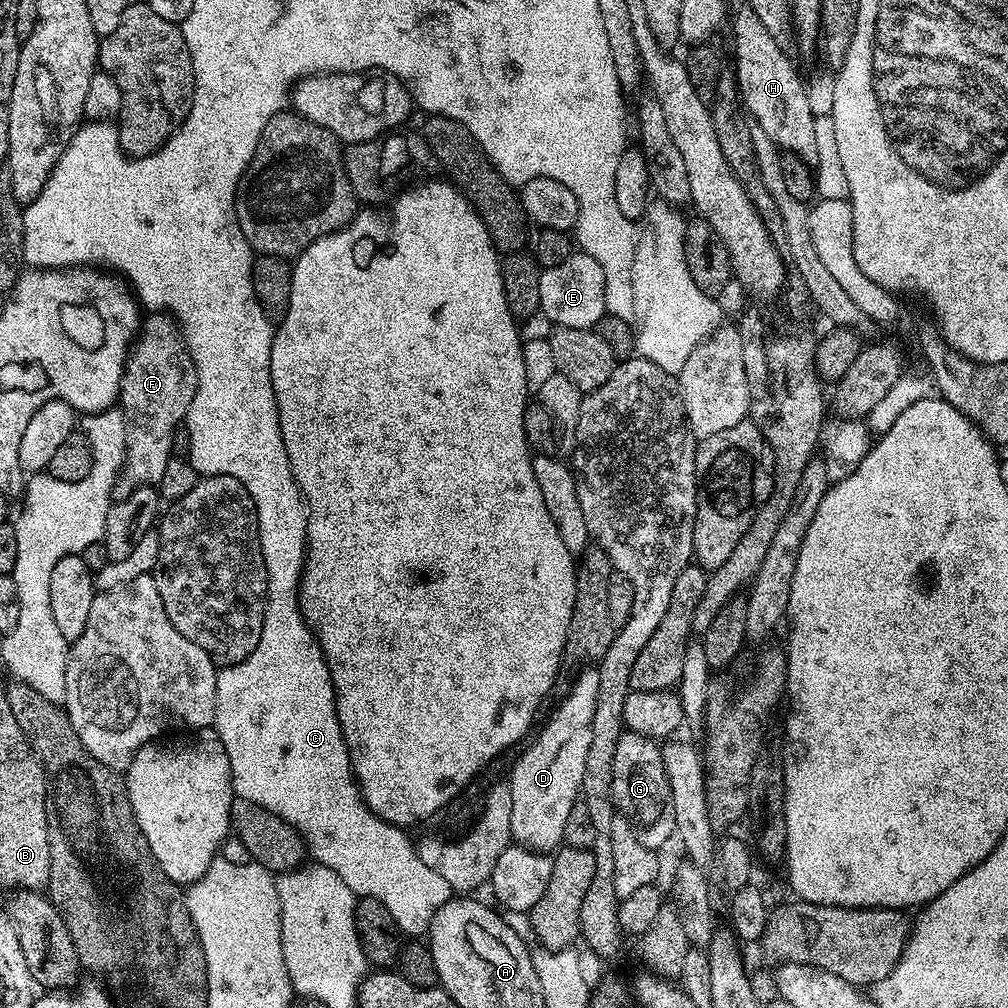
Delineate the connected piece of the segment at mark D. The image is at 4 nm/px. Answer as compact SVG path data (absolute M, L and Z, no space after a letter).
M585 667L571 681L568 695L559 701L560 705L552 712L552 717L544 724L544 729L536 736L536 741L521 754L512 768L512 777L506 780L510 790L510 830L513 841L533 852L552 854L564 844L566 818L570 806L581 799L582 770L586 767L586 750L590 746L590 730L594 722L594 710L598 706L598 674L596 668Z

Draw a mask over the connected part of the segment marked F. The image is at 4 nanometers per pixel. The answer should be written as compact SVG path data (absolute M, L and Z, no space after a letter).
M154 312L143 317L139 333L129 351L128 361L124 363L124 377L120 383L118 407L126 422L126 458L120 477L112 487L116 500L126 498L135 488L159 485L166 462L173 457L172 442L177 435L176 427L185 423L190 402L196 389L196 371L190 358L184 338L180 335L180 326L173 316L166 312Z

